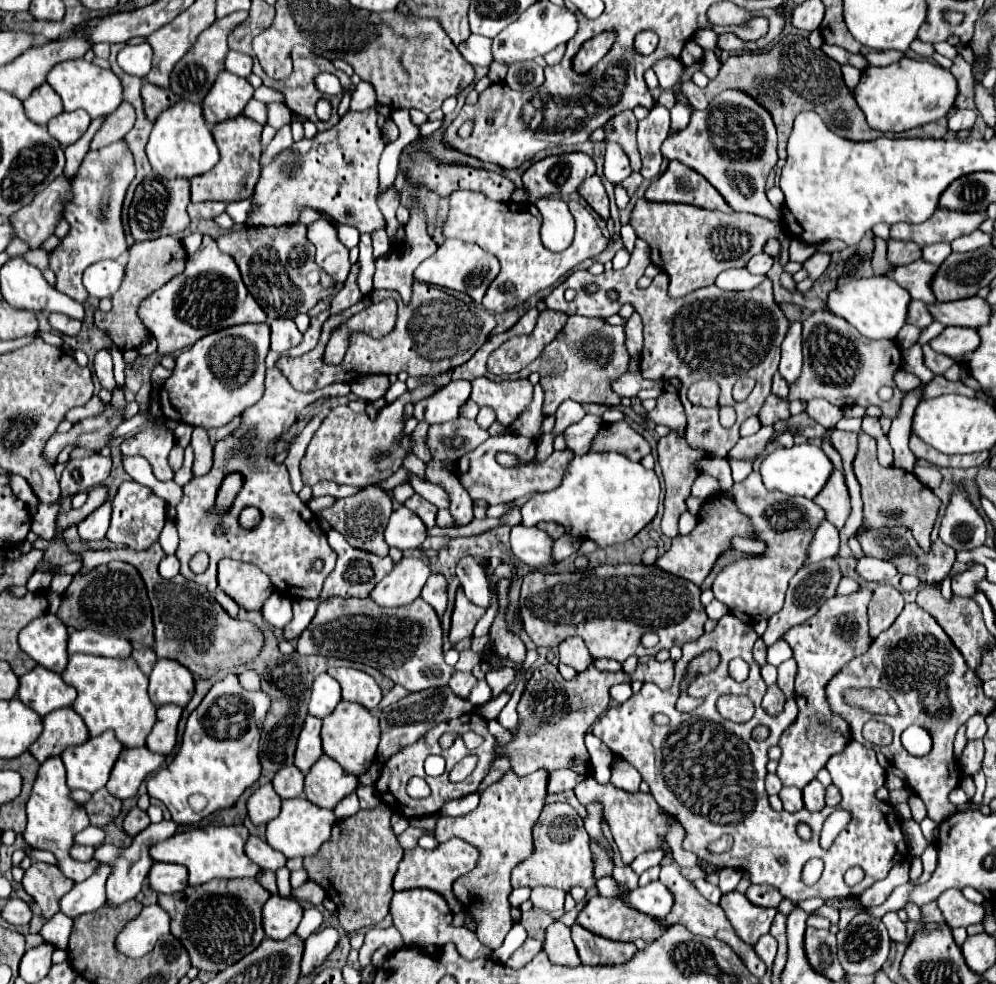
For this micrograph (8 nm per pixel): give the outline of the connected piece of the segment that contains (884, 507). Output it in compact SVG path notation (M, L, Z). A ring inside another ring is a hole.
M861 432L859 434L859 452L855 458L855 476L861 484L861 496L863 496L863 530L873 530L873 528L885 528L885 526L907 526L915 540L925 546L925 550L931 544L931 530L933 524L939 516L941 510L941 500L927 488L923 486L913 472L905 472L899 468L885 468L877 462L877 446L875 438L869 434Z

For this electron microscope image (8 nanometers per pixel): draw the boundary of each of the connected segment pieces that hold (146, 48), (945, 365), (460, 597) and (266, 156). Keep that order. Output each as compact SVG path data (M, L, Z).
M147 42L143 44L127 44L119 56L117 56L119 66L123 68L123 72L133 74L133 76L145 76L151 70L151 62L153 62L153 54L151 54L151 46Z
M923 344L923 354L925 354L925 364L927 364L935 374L939 374L939 376L943 376L953 364L957 364L953 358L943 356L943 354L935 352L935 350L931 350L929 344Z
M463 588L457 590L455 594L455 608L451 616L451 628L449 628L449 642L455 644L461 638L467 638L473 634L473 628L477 620L485 614L481 606L475 606L465 594Z
M285 124L283 128L277 130L275 138L269 142L267 150L263 150L263 156L261 156L261 164L267 164L271 162L271 158L275 158L281 150L289 148L293 144L293 138L291 138L291 124Z

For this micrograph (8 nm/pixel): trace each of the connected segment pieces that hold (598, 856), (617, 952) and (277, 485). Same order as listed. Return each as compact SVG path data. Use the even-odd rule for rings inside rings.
M591 840L591 846L593 846L593 854L595 854L595 878L601 878L605 874L611 874L613 862L609 860L609 856L593 840Z
M573 924L571 932L573 932L573 942L579 950L579 958L583 964L591 964L591 966L593 964L607 964L607 966L623 964L623 962L629 962L637 952L635 944L613 942L613 940L595 936L589 930L581 928L579 924Z
M359 262L353 264L353 270L347 278L347 282L343 284L343 288L337 292L337 296L331 302L331 308L321 312L319 316L311 318L311 326L305 332L305 338L299 346L283 352L283 354L275 354L269 352L267 354L267 376L265 376L265 394L263 398L249 406L243 414L241 414L241 424L237 426L235 432L231 432L229 436L225 436L223 440L219 440L213 448L213 468L205 474L205 476L195 476L193 480L189 480L185 484L183 490L183 500L177 506L177 516L175 516L175 526L179 530L179 548L177 548L177 558L181 562L181 574L187 580L193 580L197 584L207 586L209 592L213 592L217 588L217 562L225 556L235 558L235 560L243 560L243 562L251 562L255 564L259 570L263 570L273 586L283 592L285 596L305 596L305 598L317 598L325 578L329 576L329 570L335 568L335 560L337 554L331 550L331 546L327 544L327 536L319 526L319 518L307 508L307 504L293 494L291 484L289 484L289 474L285 464L277 464L273 460L273 446L279 440L281 434L285 434L297 420L299 412L313 404L319 398L325 396L347 396L351 390L347 384L331 384L323 390L315 390L315 394L301 394L297 392L289 380L277 370L275 360L277 356L301 356L309 350L315 348L319 334L321 334L321 324L331 316L337 314L345 308L349 308L349 304L355 304L363 298L363 292L359 290L357 284L357 274L359 274ZM229 472L241 472L243 474L243 488L241 492L235 496L231 508L223 514L215 512L215 498L219 492L219 486L223 482L223 478ZM245 506L255 506L261 510L263 518L261 522L247 530L239 524L239 514ZM197 552L207 552L209 554L209 568L203 574L193 574L189 568L189 560L197 554ZM315 558L323 558L325 560L325 568L321 572L313 572L311 570L311 562Z

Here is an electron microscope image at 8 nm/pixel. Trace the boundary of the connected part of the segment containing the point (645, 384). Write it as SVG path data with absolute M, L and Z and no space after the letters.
M635 372L635 374L623 374L617 382L613 382L613 390L617 394L627 396L627 398L637 396L639 390L645 390L645 388L661 388L661 386L663 386L661 380L645 380L639 372Z

